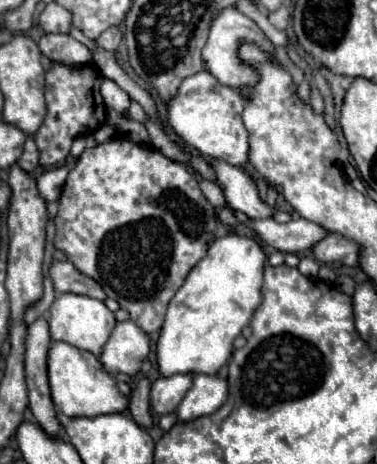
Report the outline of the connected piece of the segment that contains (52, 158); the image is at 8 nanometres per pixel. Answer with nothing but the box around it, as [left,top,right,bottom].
[33,61,107,169]

